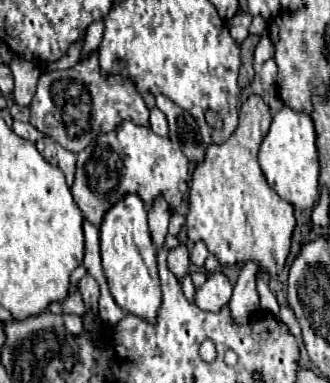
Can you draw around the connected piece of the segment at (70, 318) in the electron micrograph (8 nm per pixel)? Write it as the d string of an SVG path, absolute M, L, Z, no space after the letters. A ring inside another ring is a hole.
M64 314L63 320L66 329L68 329L70 333L74 335L86 334L86 329L80 316L77 316L75 314Z

